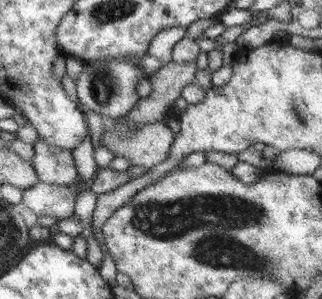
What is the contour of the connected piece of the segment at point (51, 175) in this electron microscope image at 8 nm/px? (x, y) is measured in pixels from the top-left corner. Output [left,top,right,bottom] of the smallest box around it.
[30,138,80,186]

